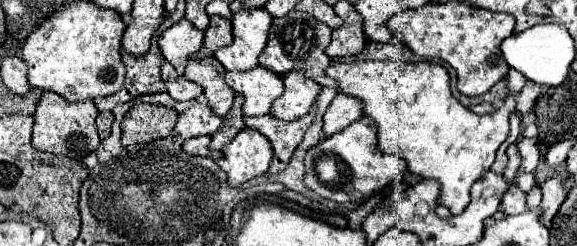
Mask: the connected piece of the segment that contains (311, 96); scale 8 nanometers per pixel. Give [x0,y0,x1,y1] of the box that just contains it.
[271,70,319,122]

